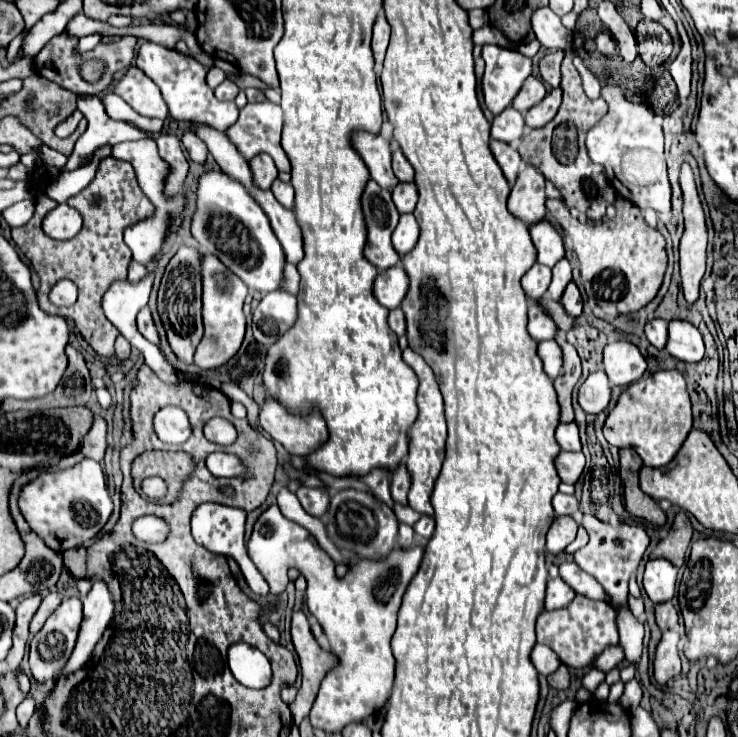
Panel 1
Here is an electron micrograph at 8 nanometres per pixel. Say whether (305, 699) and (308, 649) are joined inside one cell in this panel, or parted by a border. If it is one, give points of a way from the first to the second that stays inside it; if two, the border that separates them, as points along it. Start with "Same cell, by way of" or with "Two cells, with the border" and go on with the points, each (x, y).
Same cell, by way of (312, 674)

